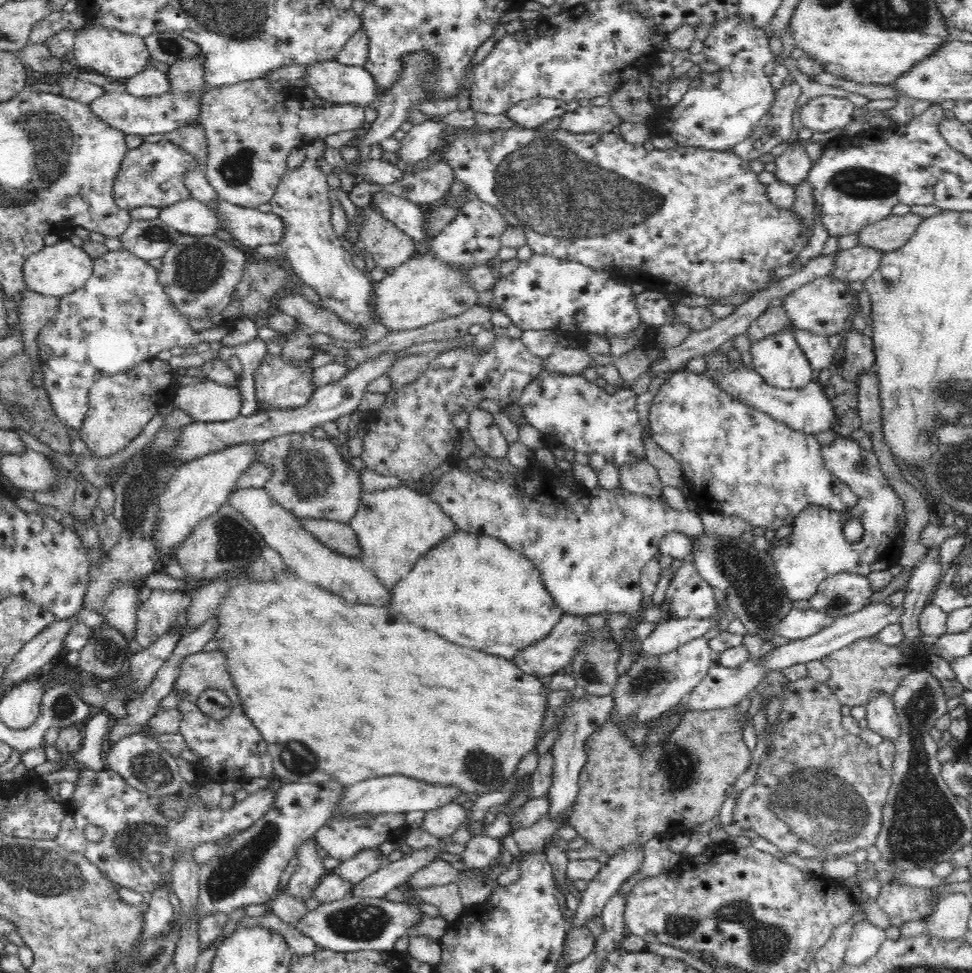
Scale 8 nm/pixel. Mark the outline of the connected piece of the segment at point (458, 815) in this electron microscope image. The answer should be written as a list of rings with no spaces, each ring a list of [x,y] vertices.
[[[449,802],[436,809],[426,811],[422,827],[438,838],[448,837],[458,830],[458,826],[467,819],[468,804]]]

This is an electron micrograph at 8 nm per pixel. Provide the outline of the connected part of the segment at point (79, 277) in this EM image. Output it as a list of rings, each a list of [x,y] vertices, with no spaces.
[[[63,235],[49,240],[32,256],[28,256],[23,265],[23,279],[30,289],[47,295],[59,297],[80,288],[93,273],[94,260],[80,246],[74,246]]]

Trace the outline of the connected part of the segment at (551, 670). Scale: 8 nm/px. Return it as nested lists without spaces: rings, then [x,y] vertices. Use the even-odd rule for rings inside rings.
[[[562,613],[556,624],[539,639],[524,645],[512,656],[511,661],[528,676],[535,676],[543,680],[548,680],[555,673],[568,670],[575,646],[577,645],[578,634],[582,632],[583,619],[580,615],[570,615]]]

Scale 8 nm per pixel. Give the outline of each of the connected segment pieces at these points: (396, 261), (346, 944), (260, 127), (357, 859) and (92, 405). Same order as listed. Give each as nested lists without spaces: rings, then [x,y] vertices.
[[[372,204],[359,209],[357,238],[376,266],[390,270],[415,256],[413,238],[384,218]]]
[[[348,894],[340,900],[335,900],[328,904],[319,903],[316,908],[306,911],[300,918],[293,923],[288,923],[290,928],[301,932],[308,938],[312,938],[320,949],[332,950],[334,952],[356,952],[356,951],[395,951],[395,942],[402,936],[407,935],[407,930],[417,920],[422,917],[418,908],[392,902],[386,897],[364,896]]]
[[[261,78],[247,80],[244,82],[239,82],[232,85],[224,85],[221,87],[212,87],[206,92],[206,96],[202,98],[200,106],[200,114],[203,118],[203,128],[205,130],[205,135],[207,138],[207,149],[208,149],[208,162],[207,168],[205,170],[205,175],[209,180],[209,183],[212,185],[212,188],[215,190],[215,193],[218,197],[224,199],[225,201],[232,202],[236,205],[243,207],[250,207],[257,209],[260,204],[266,204],[273,197],[276,185],[280,180],[281,174],[285,171],[286,168],[286,158],[290,153],[290,150],[293,147],[306,147],[309,144],[312,144],[312,141],[316,140],[318,136],[326,137],[330,134],[358,130],[358,128],[363,126],[365,122],[364,112],[365,108],[360,106],[360,104],[320,104],[320,107],[308,108],[305,110],[300,106],[302,102],[298,90],[295,90],[292,85],[284,87],[282,90],[271,90],[270,83],[264,82]]]
[[[362,850],[358,855],[341,862],[331,872],[354,887],[380,868],[382,863],[376,853],[377,850]]]
[[[148,359],[115,375],[100,376],[92,383],[88,393],[88,412],[79,436],[94,456],[110,456],[142,432],[157,411],[168,405],[173,392],[182,387],[182,378],[168,361]]]

